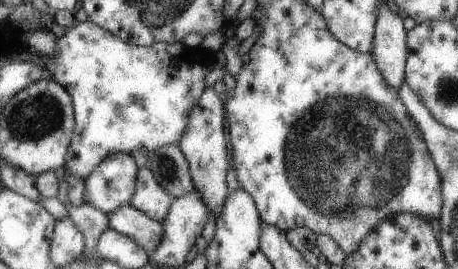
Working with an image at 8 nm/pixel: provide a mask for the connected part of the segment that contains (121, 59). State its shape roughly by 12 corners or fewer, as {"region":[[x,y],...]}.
{"region":[[77,22],[40,58],[69,93],[64,169],[178,145],[214,54]]}

